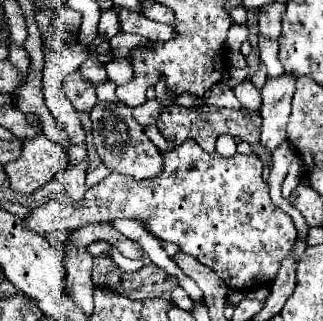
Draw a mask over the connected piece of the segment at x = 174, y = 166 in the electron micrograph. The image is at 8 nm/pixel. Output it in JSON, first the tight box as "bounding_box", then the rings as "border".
{"bounding_box":[25,140,297,290],"border":[[[193,140],[161,152],[161,156],[163,170],[155,178],[135,180],[127,174],[111,172],[85,192],[83,202],[71,202],[71,198],[51,200],[31,210],[25,226],[45,234],[115,218],[139,220],[155,238],[177,244],[185,254],[211,268],[229,288],[251,290],[273,282],[297,238],[297,230],[291,216],[271,202],[259,156],[235,154],[223,158],[217,152],[205,152]]]}

